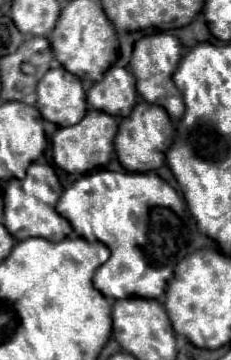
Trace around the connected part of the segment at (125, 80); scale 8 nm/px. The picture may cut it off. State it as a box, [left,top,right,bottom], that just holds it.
[87,66,137,116]

